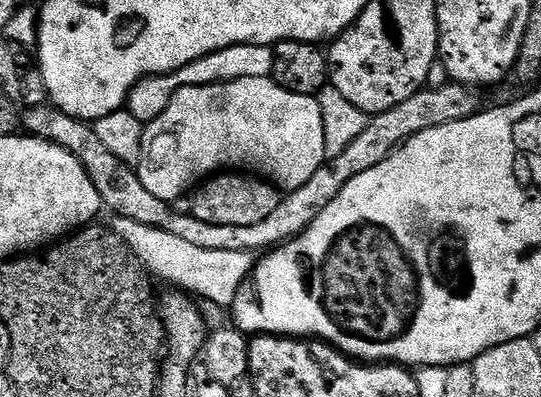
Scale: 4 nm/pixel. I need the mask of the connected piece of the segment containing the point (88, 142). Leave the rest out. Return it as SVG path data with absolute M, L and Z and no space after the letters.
M452 82L444 83L438 88L426 86L411 98L407 98L407 102L399 102L399 106L391 106L391 110L376 113L370 119L367 130L363 134L359 134L359 138L355 138L355 142L351 142L351 146L347 150L343 150L343 154L339 154L339 158L326 159L325 163L319 166L319 170L315 170L315 174L311 174L310 180L303 186L299 186L299 190L285 192L279 206L275 206L275 211L267 218L263 218L263 222L255 222L255 226L211 226L211 222L199 222L199 218L195 218L188 211L176 212L173 209L176 207L170 201L155 198L155 194L149 193L147 186L143 186L136 171L130 165L119 162L115 158L115 154L111 154L111 150L107 150L107 146L103 146L103 141L99 138L99 134L95 134L92 123L76 120L71 114L60 112L58 108L53 107L52 103L46 102L34 108L24 109L23 128L28 135L37 136L41 140L50 140L52 144L63 146L63 150L71 153L85 167L91 182L95 182L95 190L99 190L102 205L108 211L110 208L114 217L122 216L131 222L143 222L143 226L155 226L159 230L167 230L167 234L176 234L177 237L191 242L191 246L200 246L203 250L239 250L240 252L261 254L266 250L273 250L280 245L288 244L290 240L296 240L302 232L307 230L307 226L311 226L311 222L315 222L315 218L319 218L319 214L323 214L323 210L327 210L327 206L331 206L331 202L335 202L335 198L339 198L339 190L343 190L343 186L347 186L347 182L351 182L351 178L359 178L359 174L371 170L371 166L379 166L379 162L391 158L394 152L398 148L402 148L415 134L419 134L423 130L431 130L435 126L447 126L447 122L459 122L463 118L482 111L483 103L481 104L480 98L473 93L476 91L472 87Z

